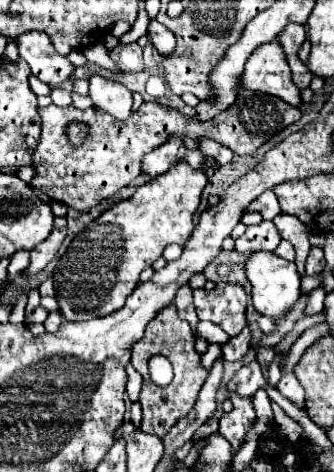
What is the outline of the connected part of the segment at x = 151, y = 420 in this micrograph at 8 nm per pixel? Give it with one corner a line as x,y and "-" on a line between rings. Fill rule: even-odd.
175,304
167,306
167,310
163,310
163,314
159,314
159,318
155,318
155,322
151,322
151,326
147,326
145,336
133,344
131,364
143,376
143,388
141,388
141,396
139,396
139,404
143,408
141,430
147,434
155,434
155,436
163,438
171,430
171,426
193,408
197,394
207,378
207,370
201,366
201,354
195,350
195,338
191,334
191,328
185,320
181,320
177,316
-
157,354
169,358
169,362
175,368
175,378
169,386
157,386
149,378
147,362
151,356
157,356

